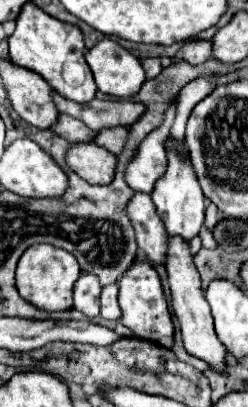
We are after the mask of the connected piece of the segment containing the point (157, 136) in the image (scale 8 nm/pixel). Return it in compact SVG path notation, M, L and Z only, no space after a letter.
M176 99L169 105L162 126L152 130L136 148L136 154L126 166L124 180L134 192L152 192L152 184L164 174L166 152L164 138L172 127L176 115Z

